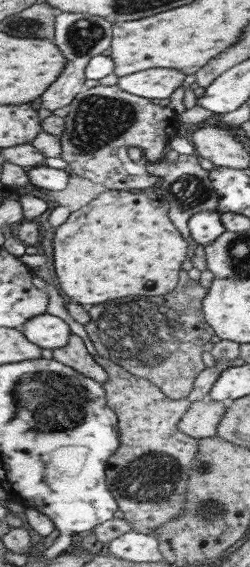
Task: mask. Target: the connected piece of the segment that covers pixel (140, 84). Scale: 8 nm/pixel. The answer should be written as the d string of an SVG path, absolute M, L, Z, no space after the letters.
M151 68L118 77L117 84L131 94L153 100L153 98L171 99L177 88L183 86L187 75L174 68Z

